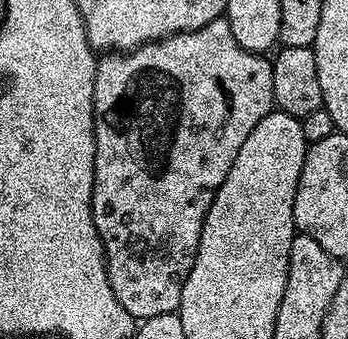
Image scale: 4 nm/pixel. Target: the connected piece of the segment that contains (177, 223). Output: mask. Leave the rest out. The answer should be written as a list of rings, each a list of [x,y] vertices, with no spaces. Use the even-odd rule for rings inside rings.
[[[220,17],[204,24],[204,28],[169,34],[168,37],[160,38],[156,42],[146,42],[142,46],[137,46],[129,53],[103,53],[97,59],[97,63],[94,77],[94,187],[90,211],[106,257],[108,284],[112,284],[116,300],[120,300],[120,304],[124,304],[126,311],[136,320],[173,314],[177,311],[180,296],[184,292],[184,280],[188,280],[192,264],[196,260],[208,208],[212,208],[216,192],[224,184],[228,172],[232,172],[232,164],[236,164],[236,156],[240,156],[240,148],[244,148],[244,140],[248,140],[252,128],[256,128],[256,124],[260,124],[260,120],[264,120],[264,116],[268,116],[270,111],[275,109],[272,62],[269,57],[236,44],[232,28],[226,23],[225,17]]]

